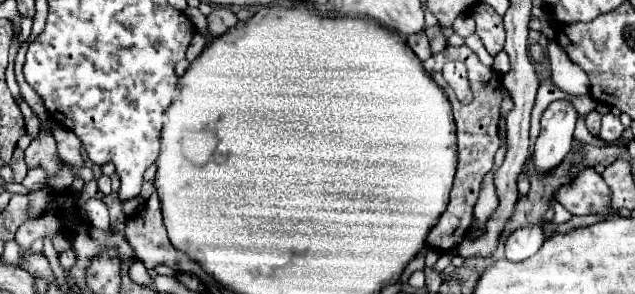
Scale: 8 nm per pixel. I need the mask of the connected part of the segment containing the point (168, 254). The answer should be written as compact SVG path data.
M156 191L150 196L150 200L142 206L142 210L126 222L126 238L128 238L128 242L134 248L134 256L138 260L142 260L146 268L154 268L158 264L164 264L164 266L170 266L174 272L190 272L190 274L196 274L196 276L202 270L200 266L196 266L196 262L188 260L188 256L184 252L178 252L170 244L168 234L166 234L166 228L162 224L162 214L160 214L160 204L158 204Z

